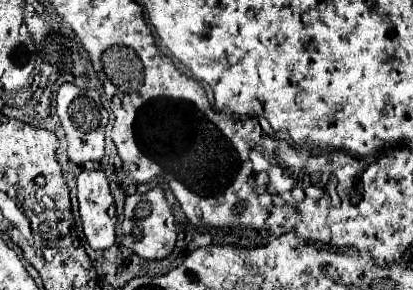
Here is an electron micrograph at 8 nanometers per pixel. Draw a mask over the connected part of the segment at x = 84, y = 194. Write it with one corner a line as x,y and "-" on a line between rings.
83,169
77,177
77,199
83,233
93,249
109,249
115,243
117,219
109,215
113,197
101,169

